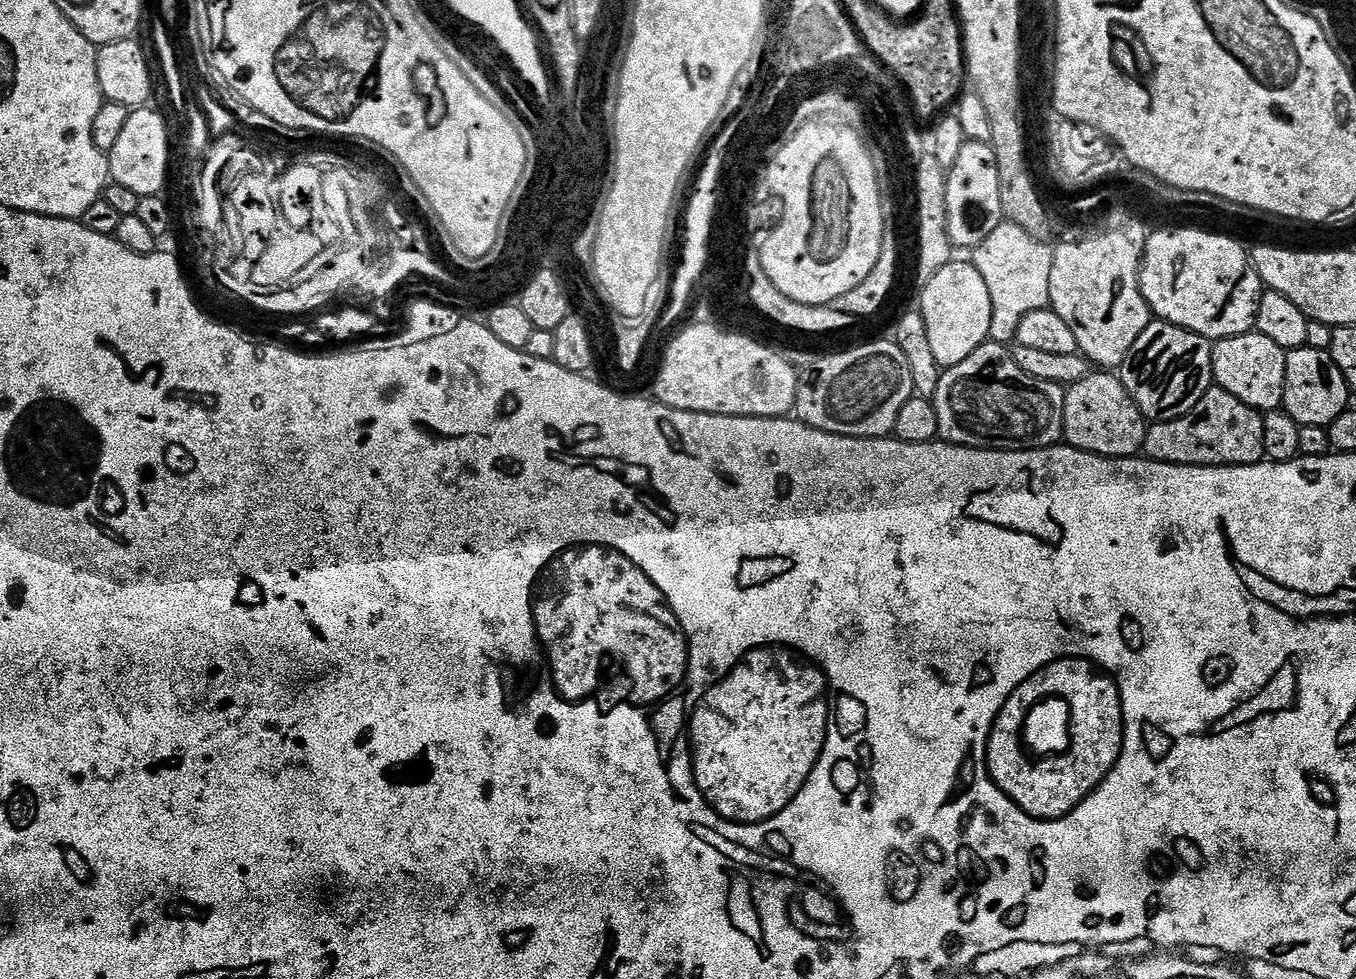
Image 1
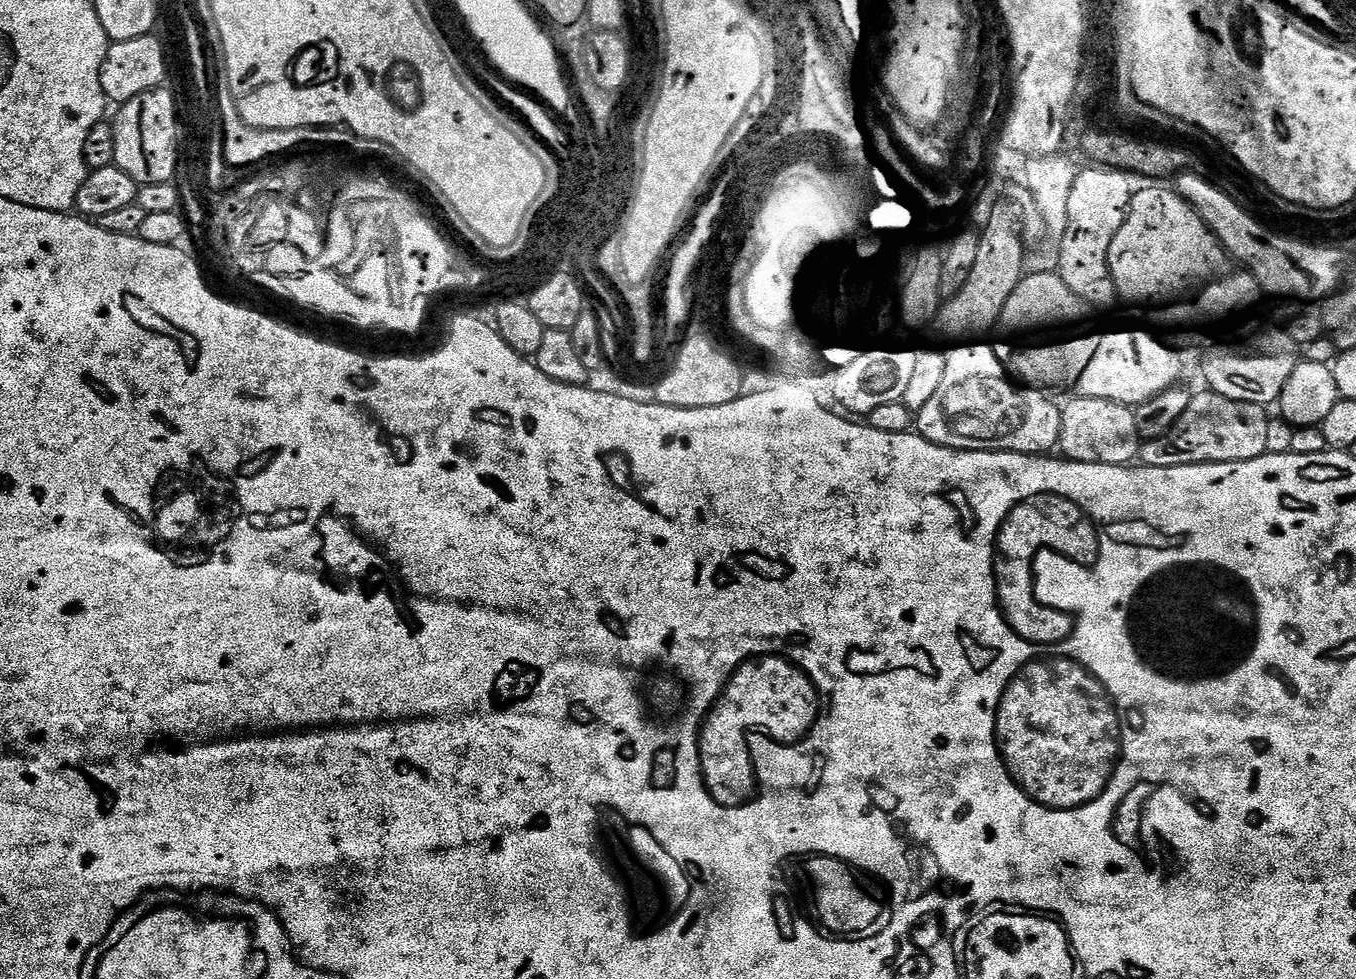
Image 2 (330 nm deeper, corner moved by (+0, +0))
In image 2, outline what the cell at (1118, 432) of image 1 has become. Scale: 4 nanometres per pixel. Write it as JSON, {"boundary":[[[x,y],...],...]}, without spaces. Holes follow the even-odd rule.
{"boundary":[[[1077,399],[1077,404],[1072,404],[1063,413],[1064,426],[1063,434],[1060,436],[1059,447],[1065,448],[1067,455],[1073,460],[1083,464],[1109,464],[1110,466],[1128,466],[1132,460],[1141,455],[1142,437],[1140,435],[1140,425],[1131,407],[1127,404],[1114,404],[1105,400],[1085,400]]]}

